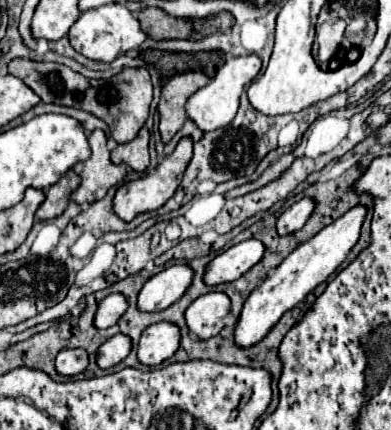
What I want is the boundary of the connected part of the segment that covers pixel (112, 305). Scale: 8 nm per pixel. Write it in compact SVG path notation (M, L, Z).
M119 293L107 295L107 297L99 303L99 307L97 307L97 311L95 311L93 325L95 325L97 329L113 327L113 325L119 321L119 317L125 313L125 309L127 309L127 299L125 299L123 295L119 295Z

